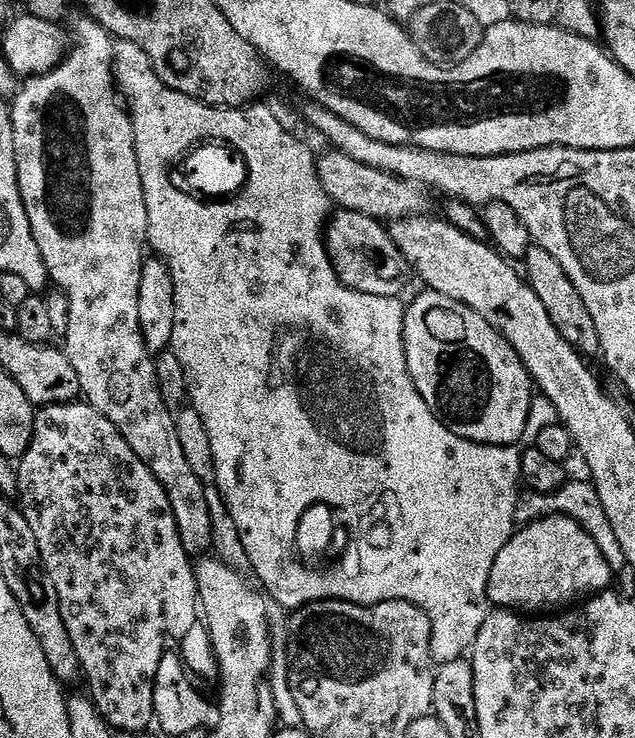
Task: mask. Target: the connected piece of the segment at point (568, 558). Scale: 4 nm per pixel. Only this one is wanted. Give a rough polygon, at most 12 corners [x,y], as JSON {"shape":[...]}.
{"shape":[[578,521],[523,525],[490,570],[488,602],[560,610],[611,589]]}

